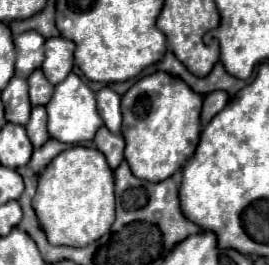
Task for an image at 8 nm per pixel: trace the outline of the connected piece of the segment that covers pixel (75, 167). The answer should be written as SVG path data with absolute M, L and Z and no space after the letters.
M71 147L59 153L39 175L33 209L51 245L85 247L107 235L115 221L113 171L95 147Z

